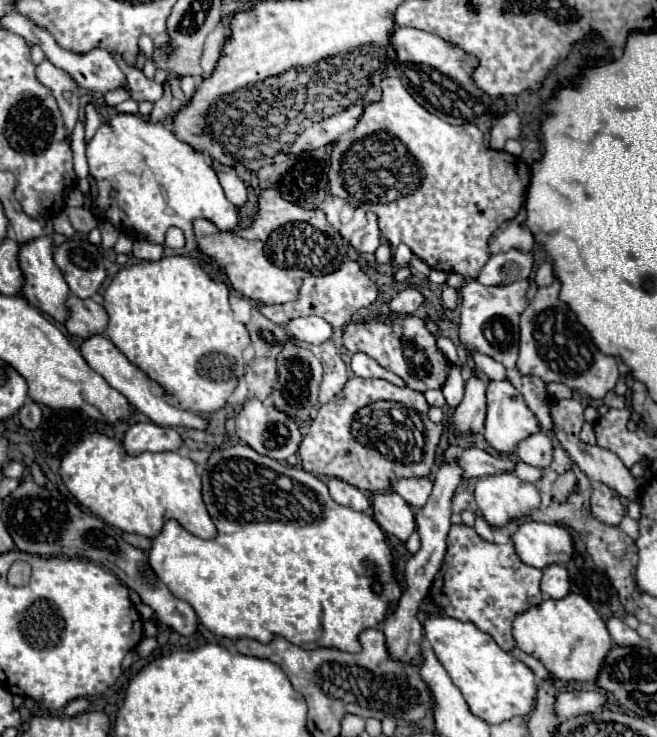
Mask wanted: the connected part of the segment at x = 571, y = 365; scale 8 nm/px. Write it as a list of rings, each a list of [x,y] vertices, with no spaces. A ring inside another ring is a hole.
[[[560,280],[550,286],[538,288],[520,316],[520,356],[518,370],[526,376],[538,376],[544,382],[564,382],[574,392],[586,392],[592,400],[602,400],[608,394],[608,368],[610,390],[618,380],[618,360],[602,354],[592,342],[588,330],[578,322],[576,314],[558,298]]]

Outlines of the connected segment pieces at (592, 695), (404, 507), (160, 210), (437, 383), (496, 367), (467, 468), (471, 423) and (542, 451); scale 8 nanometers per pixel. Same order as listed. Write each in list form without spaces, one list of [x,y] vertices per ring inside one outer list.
[[[578,690],[578,692],[562,692],[556,696],[554,710],[556,718],[568,720],[580,714],[592,714],[602,710],[606,696],[594,690]]]
[[[394,492],[380,494],[374,498],[374,516],[384,532],[396,536],[402,542],[406,542],[410,534],[416,530],[410,506]]]
[[[114,114],[110,120],[104,120],[94,138],[86,142],[86,158],[90,166],[90,176],[94,178],[94,184],[98,188],[94,206],[98,208],[100,220],[110,222],[120,232],[142,234],[148,242],[160,246],[164,246],[164,234],[170,226],[178,226],[182,230],[186,236],[184,248],[170,250],[164,247],[165,256],[186,255],[198,248],[192,234],[192,222],[196,218],[210,220],[220,232],[230,232],[238,226],[236,208],[224,196],[224,190],[212,167],[212,159],[207,153],[192,150],[192,146],[178,140],[174,132],[164,128],[162,122],[148,122],[142,116],[134,114]]]
[[[382,314],[370,322],[350,322],[344,326],[342,344],[352,354],[364,352],[376,358],[380,366],[398,374],[402,380],[406,380],[408,388],[418,392],[426,392],[430,388],[442,388],[450,370],[450,362],[436,346],[436,336],[426,328],[422,318],[412,314],[406,316]]]
[[[472,352],[472,356],[474,356],[476,366],[478,366],[490,380],[508,380],[508,378],[506,378],[506,370],[504,370],[504,366],[502,366],[500,362],[496,362],[496,360],[492,360],[490,356],[484,356],[484,354],[480,354],[480,352]]]
[[[450,446],[444,452],[446,460],[452,460],[456,456],[460,458],[464,478],[482,478],[482,476],[490,476],[490,474],[500,474],[500,472],[512,472],[516,466],[514,460],[492,456],[480,448],[468,448],[466,450],[466,448]]]
[[[476,374],[468,378],[464,400],[454,412],[454,424],[458,434],[478,434],[484,428],[486,386],[488,382]]]
[[[538,432],[520,442],[520,446],[516,448],[516,456],[530,466],[546,468],[552,462],[552,448],[552,438],[544,432]]]

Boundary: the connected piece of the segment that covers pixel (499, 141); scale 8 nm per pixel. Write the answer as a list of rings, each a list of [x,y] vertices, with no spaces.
[[[508,112],[506,116],[502,116],[494,122],[488,144],[494,150],[504,150],[504,142],[508,138],[518,140],[518,136],[520,136],[520,118],[516,112]]]

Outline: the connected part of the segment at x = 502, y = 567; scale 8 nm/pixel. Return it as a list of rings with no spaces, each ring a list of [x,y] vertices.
[[[460,524],[452,526],[448,534],[448,552],[432,582],[430,596],[448,616],[472,622],[476,628],[490,634],[502,650],[510,652],[516,646],[512,638],[512,620],[516,614],[542,600],[540,578],[542,570],[524,564],[516,556],[512,544],[490,544],[482,540],[474,528]]]

